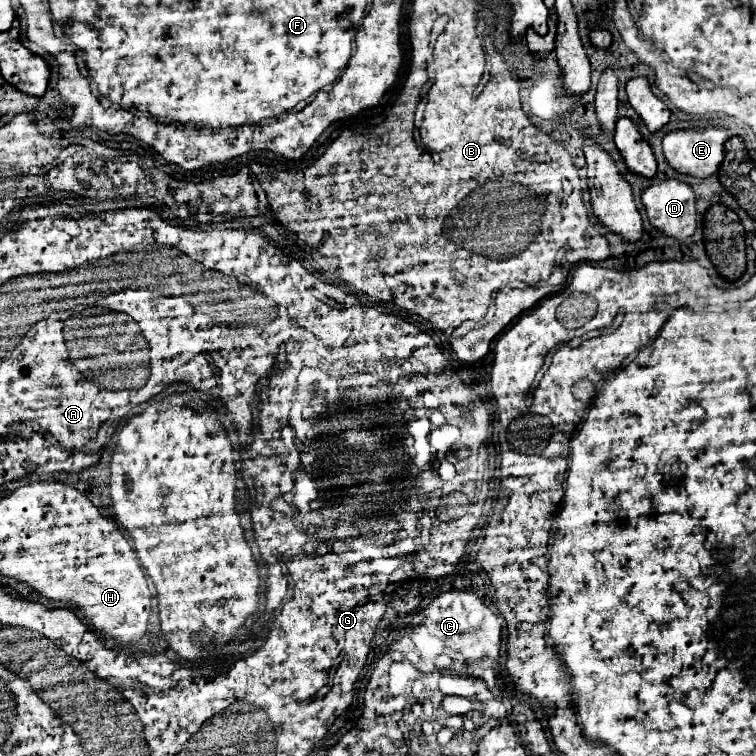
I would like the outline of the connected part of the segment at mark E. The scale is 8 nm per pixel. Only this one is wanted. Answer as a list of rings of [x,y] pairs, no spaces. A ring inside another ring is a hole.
[[[725,128],[675,130],[663,138],[663,156],[675,172],[707,178],[717,174],[725,158],[723,144],[729,138]]]

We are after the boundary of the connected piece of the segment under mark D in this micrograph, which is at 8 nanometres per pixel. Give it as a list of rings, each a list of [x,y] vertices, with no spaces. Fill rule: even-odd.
[[[663,180],[649,186],[641,196],[647,218],[663,236],[685,240],[697,226],[693,190],[681,180]]]

